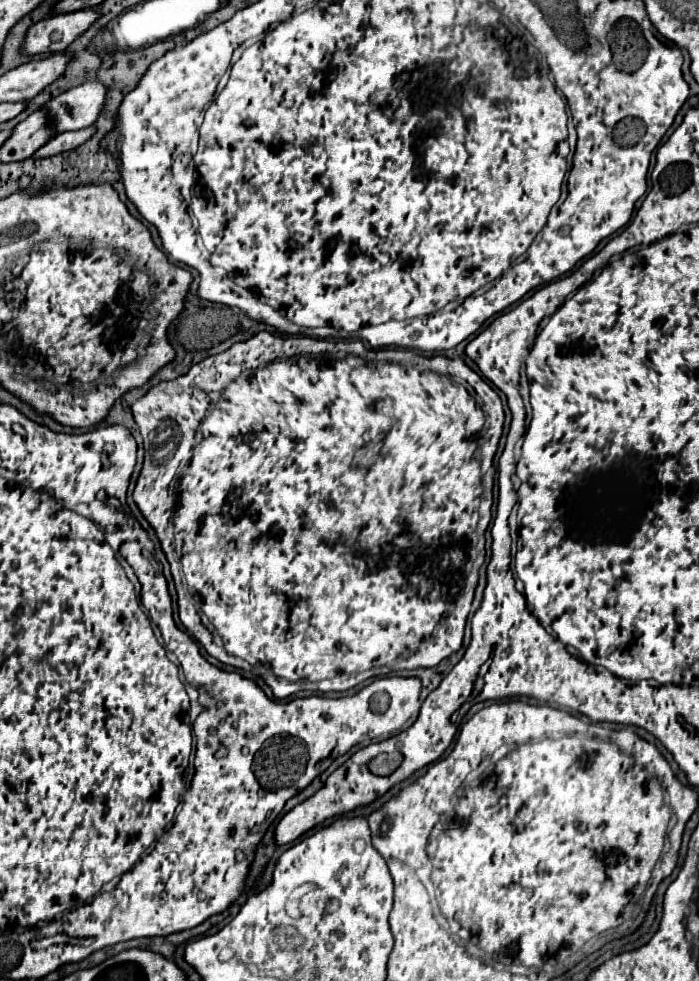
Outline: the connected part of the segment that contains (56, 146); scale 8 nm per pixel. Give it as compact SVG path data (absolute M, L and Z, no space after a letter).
M89 126L89 128L77 130L77 132L57 134L55 138L51 138L51 142L47 142L41 150L37 150L33 158L49 158L49 156L61 154L61 152L67 152L67 150L75 150L75 148L79 148L83 142L87 142L87 140L95 134L95 130L97 130L95 126Z

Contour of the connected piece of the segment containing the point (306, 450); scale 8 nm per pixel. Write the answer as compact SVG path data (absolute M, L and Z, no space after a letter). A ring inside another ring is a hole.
M263 330L247 342L233 344L223 354L209 356L203 362L191 366L185 376L153 386L143 398L139 398L131 406L131 410L141 430L141 436L145 438L145 462L133 490L133 500L145 520L157 532L161 550L171 564L171 574L175 578L175 588L179 596L179 618L183 626L187 628L187 632L193 634L197 642L203 644L203 648L213 658L223 664L253 672L255 676L265 680L275 698L287 698L299 690L345 692L359 682L381 674L433 668L461 648L463 630L479 580L479 568L485 558L485 532L491 521L493 504L493 458L505 424L501 396L463 360L451 360L438 353L428 358L402 348L375 350L367 348L361 340L331 342L307 336L281 338L275 332ZM151 418L159 418L155 444L151 444ZM179 466L183 466L183 494L179 494ZM419 552L431 558L427 566L419 566L419 558L423 558L423 554ZM407 570L411 570L411 578L415 578L415 586L411 586L411 596L407 596Z

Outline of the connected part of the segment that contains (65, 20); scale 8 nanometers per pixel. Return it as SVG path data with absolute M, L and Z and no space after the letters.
M79 10L69 14L51 16L31 26L23 44L27 54L63 52L83 32L87 32L101 18L99 10Z

